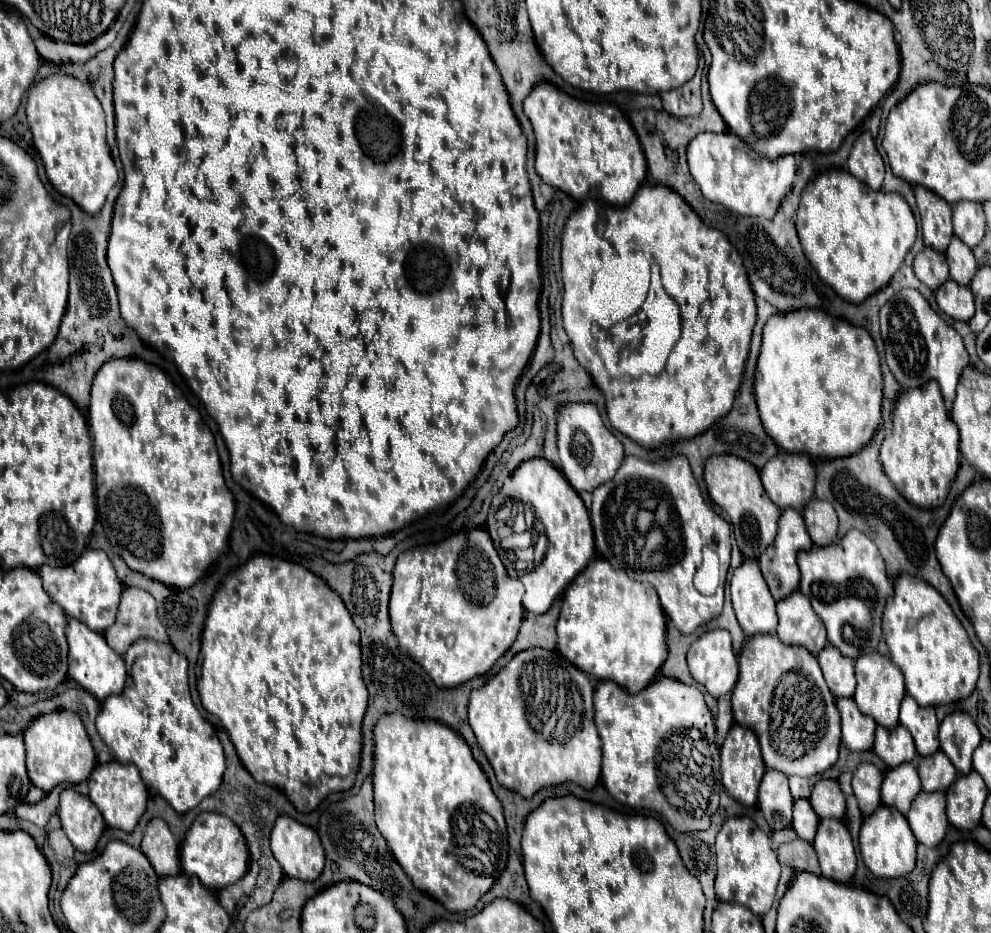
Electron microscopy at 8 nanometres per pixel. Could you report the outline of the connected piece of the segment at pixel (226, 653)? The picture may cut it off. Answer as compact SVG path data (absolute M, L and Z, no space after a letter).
M274 556L250 558L244 566L228 574L220 590L214 594L214 602L210 602L206 626L202 632L202 658L204 662L198 678L202 706L222 720L244 768L254 776L254 780L280 788L298 812L312 812L330 792L344 792L354 786L362 756L362 718L368 706L368 690L362 680L360 632L354 626L344 602L338 598L334 590L330 590L330 586L326 586L326 582L322 582L322 578L314 576L300 564L282 558Z

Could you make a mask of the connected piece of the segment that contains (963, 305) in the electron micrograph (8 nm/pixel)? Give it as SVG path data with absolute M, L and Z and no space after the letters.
M948 280L936 290L936 300L940 310L954 320L968 322L974 316L974 296L970 294L968 286L958 286L956 282Z

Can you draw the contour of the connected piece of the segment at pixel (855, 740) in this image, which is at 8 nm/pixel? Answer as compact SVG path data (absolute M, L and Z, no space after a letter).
M852 698L836 700L836 706L842 716L842 744L854 752L866 752L874 742L876 722L862 714L858 706L854 706Z

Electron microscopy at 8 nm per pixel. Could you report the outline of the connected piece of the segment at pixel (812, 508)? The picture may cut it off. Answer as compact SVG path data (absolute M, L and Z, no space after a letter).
M814 498L814 502L810 502L810 506L804 508L802 516L808 534L816 546L828 546L834 542L838 534L838 516L830 502Z

